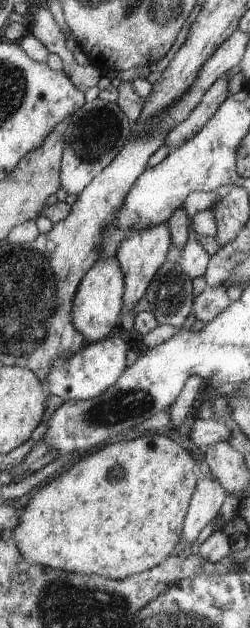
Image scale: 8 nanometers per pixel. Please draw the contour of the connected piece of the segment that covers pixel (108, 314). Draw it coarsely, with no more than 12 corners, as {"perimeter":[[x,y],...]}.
{"perimeter":[[98,259],[72,299],[72,325],[96,343],[120,321],[125,274]]}

